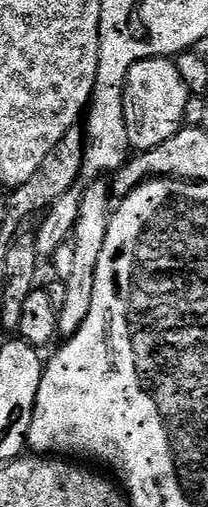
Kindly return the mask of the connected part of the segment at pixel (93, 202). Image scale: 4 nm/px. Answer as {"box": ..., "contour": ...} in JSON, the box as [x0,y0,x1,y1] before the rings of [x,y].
{"box":[59,181,113,337],"contour":[[[100,181],[88,187],[81,201],[73,242],[70,244],[73,249],[73,274],[66,280],[66,304],[59,310],[59,335],[63,337],[75,335],[81,325],[85,325],[89,308],[93,305],[93,285],[97,285],[97,261],[101,261],[101,249],[105,249],[105,237],[113,214],[113,195],[108,184],[107,187],[105,184],[106,182]]]}

